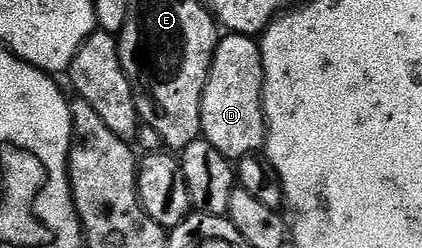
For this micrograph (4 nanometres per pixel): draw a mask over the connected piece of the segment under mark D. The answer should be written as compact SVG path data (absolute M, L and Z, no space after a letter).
M227 33L214 50L214 59L210 65L210 75L206 81L204 96L202 97L202 132L205 141L212 143L224 157L231 160L246 158L249 154L258 154L266 145L266 114L262 111L262 47L249 34Z

